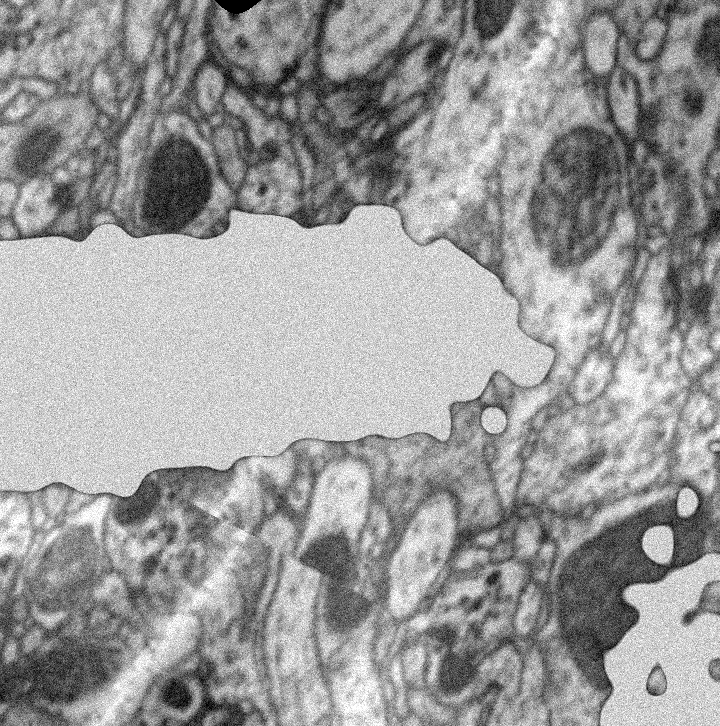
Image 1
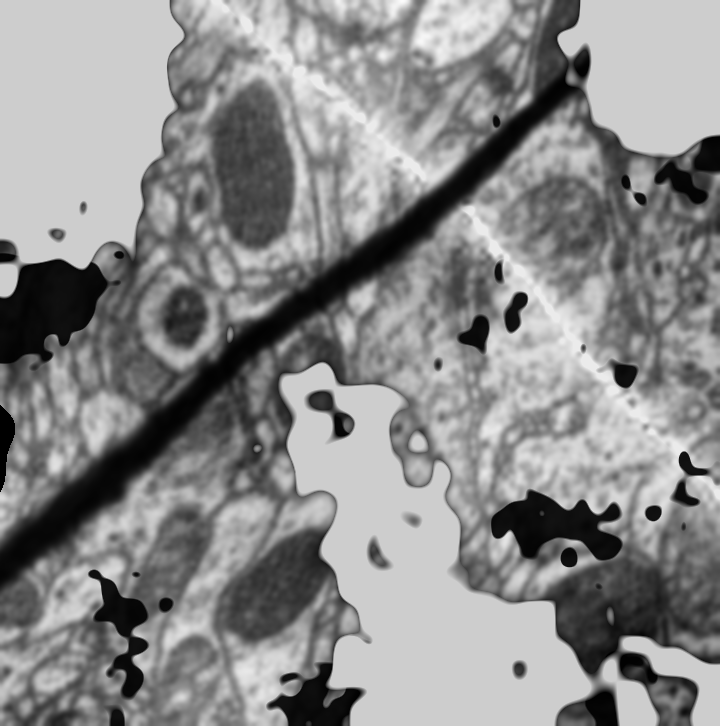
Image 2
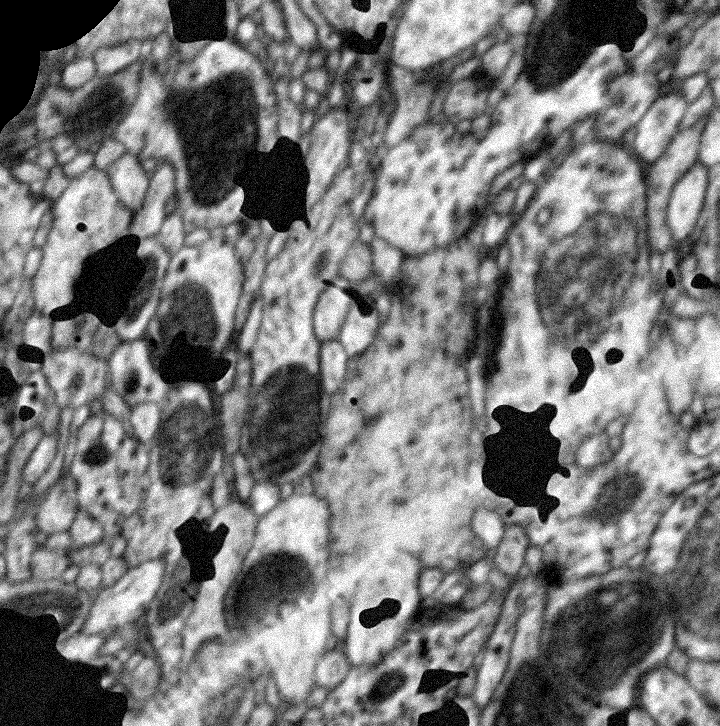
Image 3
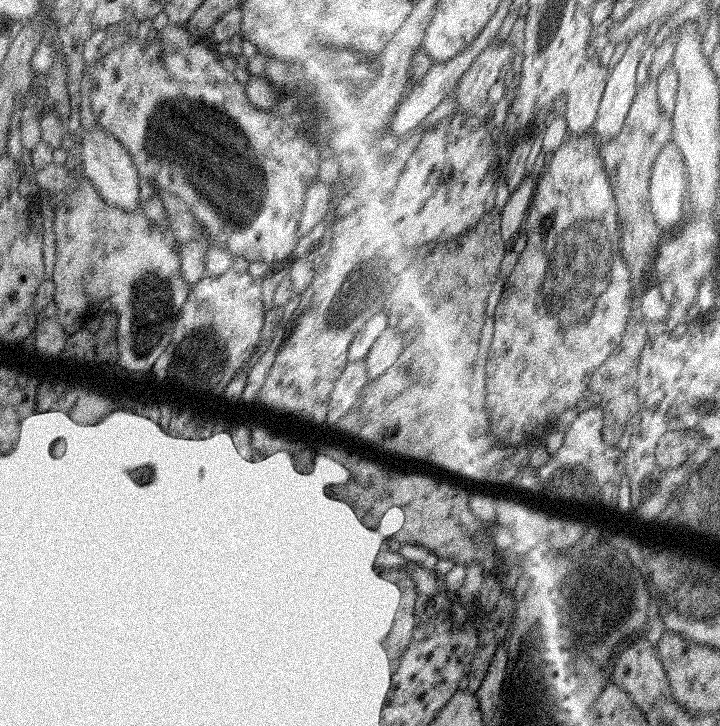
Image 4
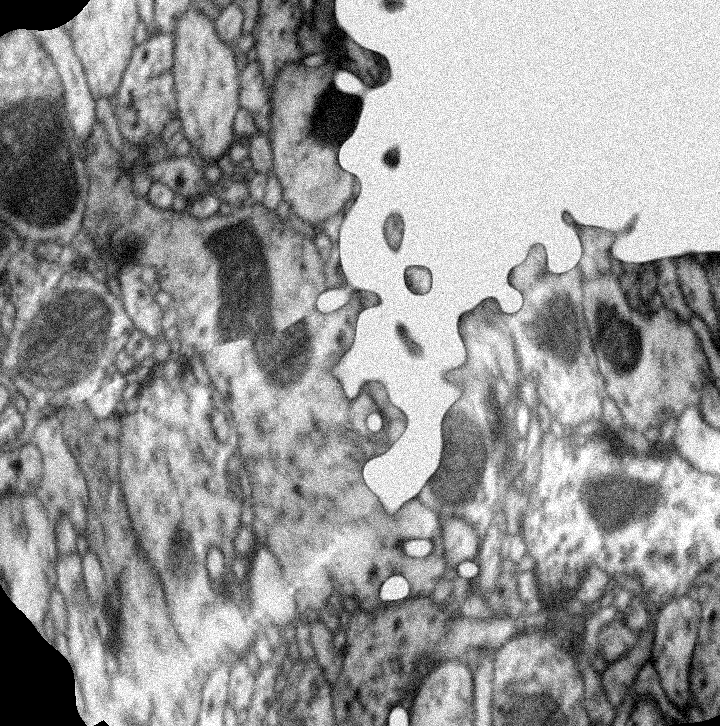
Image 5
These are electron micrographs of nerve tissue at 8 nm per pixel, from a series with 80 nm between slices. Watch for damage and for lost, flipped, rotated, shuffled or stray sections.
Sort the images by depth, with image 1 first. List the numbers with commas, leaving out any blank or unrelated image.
1, 2, 3, 4, 5

